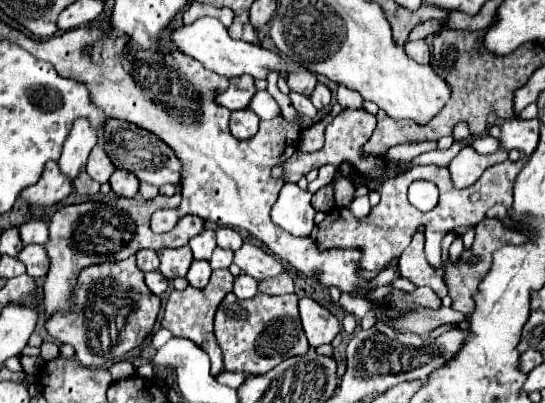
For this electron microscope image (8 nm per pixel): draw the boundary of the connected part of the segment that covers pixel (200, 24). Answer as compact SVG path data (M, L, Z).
M198 18L188 26L184 24L180 28L174 28L170 34L170 40L176 44L176 48L182 54L198 60L206 70L216 72L218 76L224 76L224 78L234 78L234 76L242 76L242 74L250 74L254 78L266 78L266 74L270 70L278 70L284 76L288 74L286 60L280 54L270 52L262 46L242 42L242 40L232 40L228 36L224 24L216 18Z

